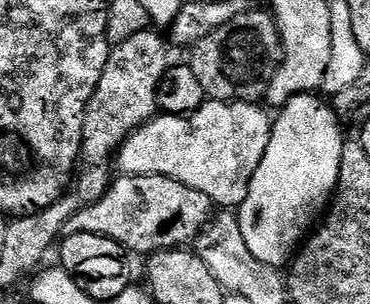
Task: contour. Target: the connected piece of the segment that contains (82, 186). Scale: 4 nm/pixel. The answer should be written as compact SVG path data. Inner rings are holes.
M153 28L140 31L140 35L135 35L134 38L113 46L110 50L104 75L100 75L100 83L84 115L81 160L87 161L90 166L82 174L79 172L76 177L76 196L79 202L98 201L106 194L112 180L112 174L106 164L109 161L111 164L112 154L128 140L131 133L154 120L159 112L158 88L166 78L166 71L172 64L172 58L166 54L167 38L163 34L162 38L154 32L158 31Z

